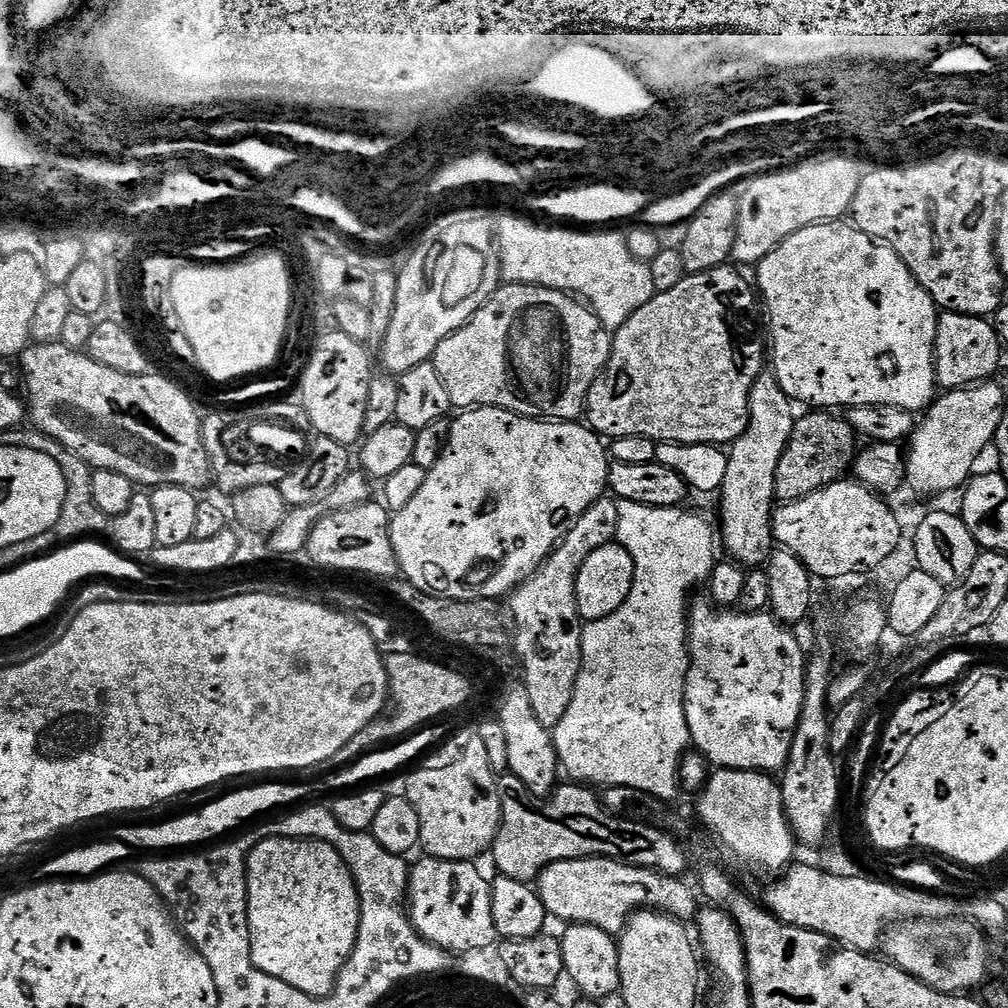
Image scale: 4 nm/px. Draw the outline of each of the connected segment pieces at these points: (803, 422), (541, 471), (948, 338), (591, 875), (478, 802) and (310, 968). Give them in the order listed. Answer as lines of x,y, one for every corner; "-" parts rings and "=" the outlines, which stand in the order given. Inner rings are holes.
808,410
796,421
790,434
790,442
778,462
778,474
774,478
776,499
780,502
806,498
834,481
841,479
844,472
856,463
858,435
845,417
828,410
=
469,408
461,411
457,420
451,421
450,438
446,442
446,450
442,458
433,468
428,469
426,482
422,490
418,490
417,497
407,506
402,506
391,517
392,545
399,571
403,579
414,585
418,590
430,592
434,596
449,596
452,600
495,600
507,597
509,593
520,587
525,579
533,576
540,565
548,559
550,553
560,544
565,534
576,524
578,518
588,516
608,488
608,469
610,467
610,452
605,441
597,436
591,428
580,422
553,422
550,420
531,420
529,416
520,416
517,412
502,410
501,408
-
476,563
485,564
488,568
501,568
501,572
488,572
484,580
476,572
=
941,311
936,318
936,382
941,389
970,388
991,381
1000,368
1002,345
991,319
970,314
=
583,856
547,864
536,877
534,887
549,917
556,919
557,916
565,925
598,926
598,930
619,937
628,917
641,910
665,912
681,922
688,922
692,915
693,919
698,912
697,893
692,893
684,882
675,876
665,876
663,872
625,864
615,856
=
479,731
460,732
449,735
448,741
436,749
436,753
428,758
421,768
415,768
406,777
408,792
406,798
418,810
420,823
420,848
439,860
466,860
479,852
487,853
500,830
500,795
496,785
498,776
492,771
490,758
486,755
=
267,836
256,844
247,860
247,924
250,926
250,956
254,966
262,970
268,977
276,977
279,981
293,986
300,993
314,998
326,998
335,988
336,978
345,962
352,956
357,944
358,930
361,924
360,895
353,880
352,872
345,865
345,860
338,854
336,848
321,840
292,839
289,836

